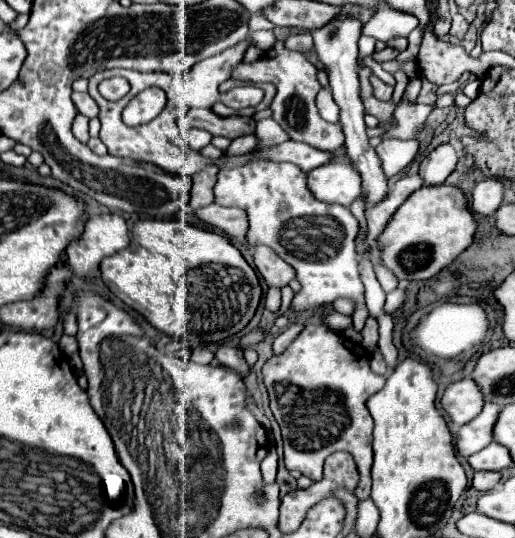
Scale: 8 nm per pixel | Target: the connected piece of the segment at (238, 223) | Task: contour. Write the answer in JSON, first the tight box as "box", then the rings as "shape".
{"box":[196,204,248,236],"shape":[[[210,204],[196,210],[196,216],[228,236],[246,236],[248,232],[248,214],[242,208],[232,206],[226,208],[220,204]]]}

